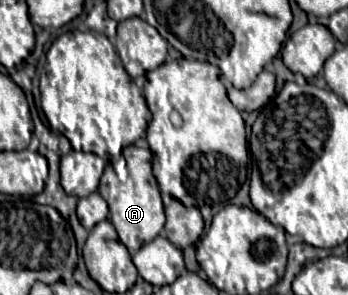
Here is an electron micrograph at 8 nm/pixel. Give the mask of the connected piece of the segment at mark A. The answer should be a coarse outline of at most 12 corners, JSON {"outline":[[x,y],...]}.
{"outline":[[144,147],[123,150],[120,191],[99,184],[133,256],[166,217]]}

